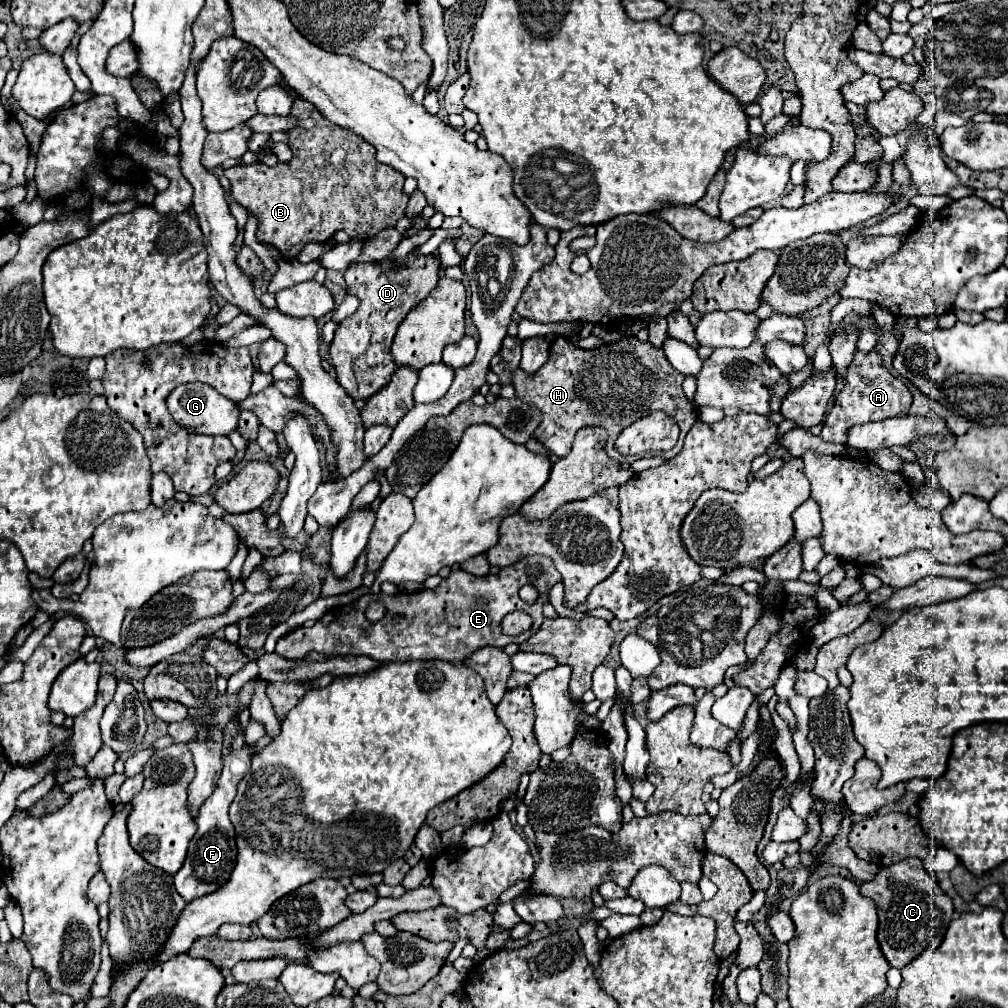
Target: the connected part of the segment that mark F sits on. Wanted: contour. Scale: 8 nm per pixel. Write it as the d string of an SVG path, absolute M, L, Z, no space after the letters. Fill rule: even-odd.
M244 746L242 750L230 750L228 758L222 760L224 770L218 778L218 786L214 790L214 794L204 802L204 808L200 808L198 816L196 816L196 824L198 830L190 842L188 848L188 856L184 860L184 866L178 870L178 874L174 876L174 886L178 890L178 894L186 900L192 902L200 896L206 896L210 892L216 892L218 888L222 888L236 864L236 856L238 856L238 848L236 848L236 834L234 834L234 826L228 818L228 806L236 796L236 784L240 778L244 778L244 774L250 768L250 748Z

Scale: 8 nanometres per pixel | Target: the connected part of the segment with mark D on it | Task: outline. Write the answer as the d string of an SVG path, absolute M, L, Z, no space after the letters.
M408 252L402 260L396 262L390 262L390 258L376 262L356 262L346 270L346 290L350 296L360 300L360 306L352 316L338 324L330 344L330 362L336 368L340 386L348 392L350 398L366 400L388 384L398 368L390 354L396 328L406 318L406 314L432 292L440 280L438 272L438 254L422 256L416 252Z

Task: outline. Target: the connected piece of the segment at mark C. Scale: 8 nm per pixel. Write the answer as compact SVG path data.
M906 858L902 862L896 862L892 866L882 866L876 876L870 882L860 884L860 894L868 896L876 902L878 906L878 944L892 968L904 968L908 966L914 958L918 958L928 946L940 946L942 938L946 934L946 928L952 920L954 906L952 900L942 892L942 888L936 884L932 874L928 872L926 864L920 858Z

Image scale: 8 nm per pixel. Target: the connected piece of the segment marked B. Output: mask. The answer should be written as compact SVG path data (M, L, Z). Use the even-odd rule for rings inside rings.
M284 86L292 98L292 112L290 116L296 120L296 126L290 128L288 134L288 146L292 150L290 162L278 162L276 166L266 166L260 162L254 164L238 164L228 170L224 170L224 176L232 184L232 196L238 204L242 204L248 212L256 214L260 224L256 238L258 242L272 244L284 258L298 258L302 248L310 242L326 242L336 232L344 230L348 236L364 236L372 238L382 228L394 226L398 220L404 218L404 210L408 206L408 196L404 194L404 174L394 170L388 164L382 164L376 160L376 150L366 140L360 140L352 130L336 128L336 124L328 124L308 100L304 100L294 88Z

